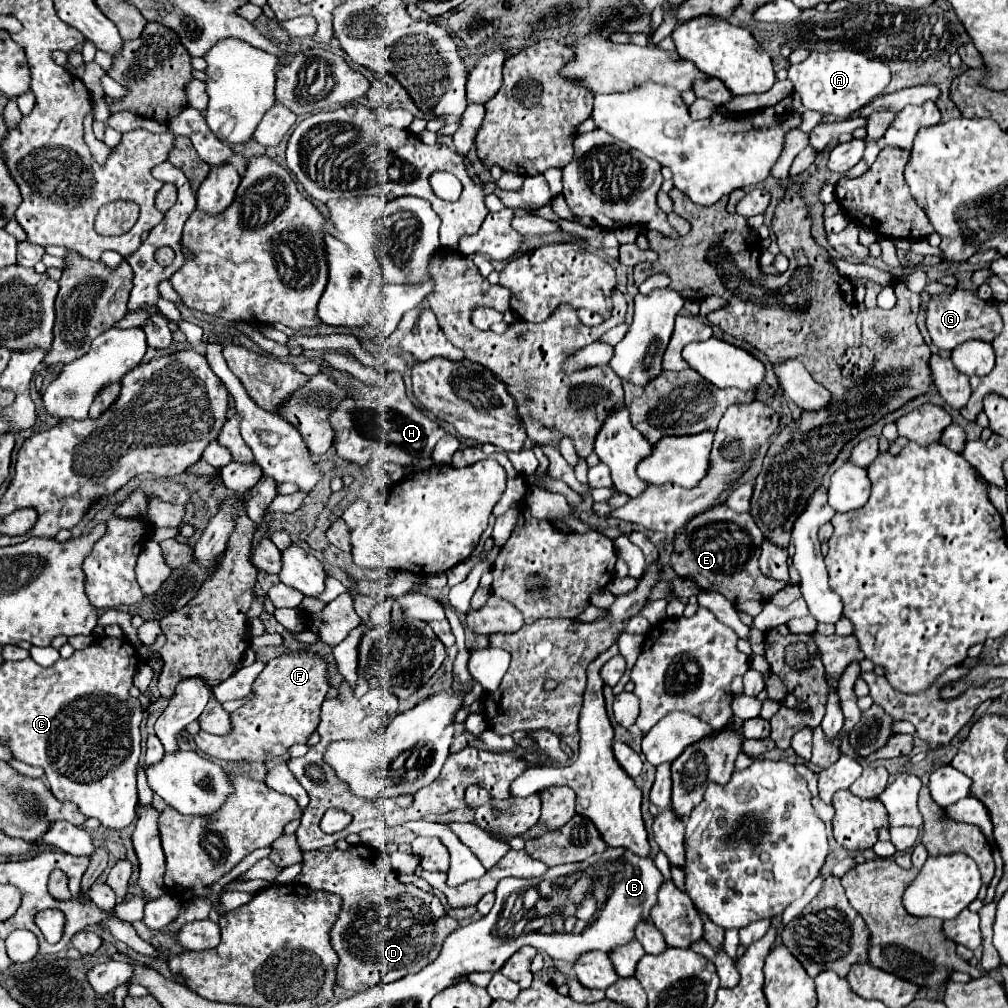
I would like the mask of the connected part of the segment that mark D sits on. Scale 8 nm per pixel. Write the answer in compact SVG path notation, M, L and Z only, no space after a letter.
M351 845L345 851L303 851L301 873L295 883L313 891L341 895L343 909L329 933L331 945L339 955L335 983L355 993L421 971L439 957L443 941L451 931L481 919L479 913L465 921L449 919L435 895L413 883L403 883L391 869L389 857L367 845Z

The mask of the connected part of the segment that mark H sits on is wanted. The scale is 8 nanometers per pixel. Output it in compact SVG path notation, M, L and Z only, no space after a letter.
M329 369L329 373L347 393L339 407L329 415L329 425L335 433L335 451L341 459L357 465L367 465L373 459L395 461L399 465L415 463L417 469L433 465L431 451L445 431L407 399L403 379L397 371L385 371L387 381L379 385L363 385L363 381L357 381L353 375L339 369Z

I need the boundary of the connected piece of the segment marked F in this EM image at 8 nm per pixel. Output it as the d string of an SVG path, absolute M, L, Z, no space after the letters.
M285 653L275 657L265 665L253 691L255 699L231 713L233 729L229 735L217 737L205 731L195 735L195 745L203 753L227 761L267 761L283 755L287 747L295 743L305 743L319 725L321 703L329 691L325 661L321 657L311 657L311 653Z

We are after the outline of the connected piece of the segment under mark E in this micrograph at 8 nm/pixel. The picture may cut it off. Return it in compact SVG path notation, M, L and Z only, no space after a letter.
M725 503L713 505L699 513L673 539L671 567L679 577L691 579L703 591L717 591L733 603L759 599L767 601L785 583L765 577L759 571L757 559L761 549L761 531L749 513L735 513Z

